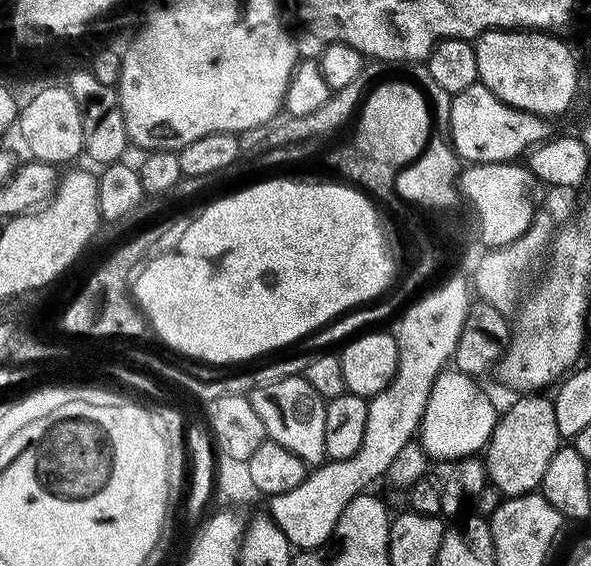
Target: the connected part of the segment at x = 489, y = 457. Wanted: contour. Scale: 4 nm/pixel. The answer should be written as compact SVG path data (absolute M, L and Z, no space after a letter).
M548 395L521 396L514 403L514 407L505 413L499 414L492 432L492 438L490 438L486 448L483 450L484 470L488 473L490 484L504 497L517 497L523 493L539 490L542 483L542 475L546 475L546 466L550 464L550 459L554 459L554 451L559 449L561 444L562 438L558 431L558 419L554 419L552 397Z

